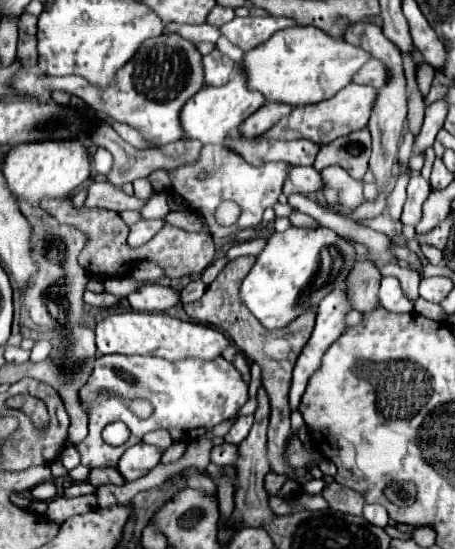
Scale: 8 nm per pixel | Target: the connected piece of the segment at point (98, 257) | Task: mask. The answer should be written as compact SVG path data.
M46 202L44 210L54 216L60 224L72 226L80 232L84 232L88 236L86 246L82 248L78 262L82 268L86 268L90 274L98 274L98 276L124 276L132 262L132 250L126 246L126 238L129 234L129 227L122 222L122 218L118 216L118 212L112 210L102 210L102 208L74 208L72 202Z

